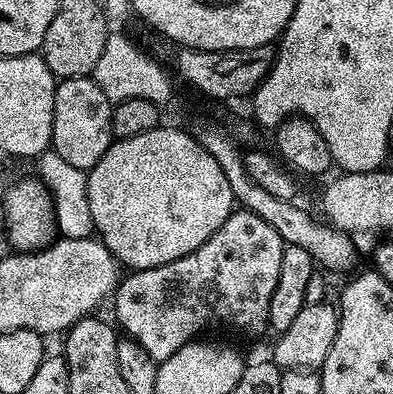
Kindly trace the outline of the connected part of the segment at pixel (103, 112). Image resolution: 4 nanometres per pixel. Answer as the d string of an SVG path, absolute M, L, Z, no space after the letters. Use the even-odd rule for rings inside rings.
M64 77L56 84L53 99L53 131L51 149L65 163L84 171L90 171L101 155L111 146L111 111L113 102L97 87L91 77Z

